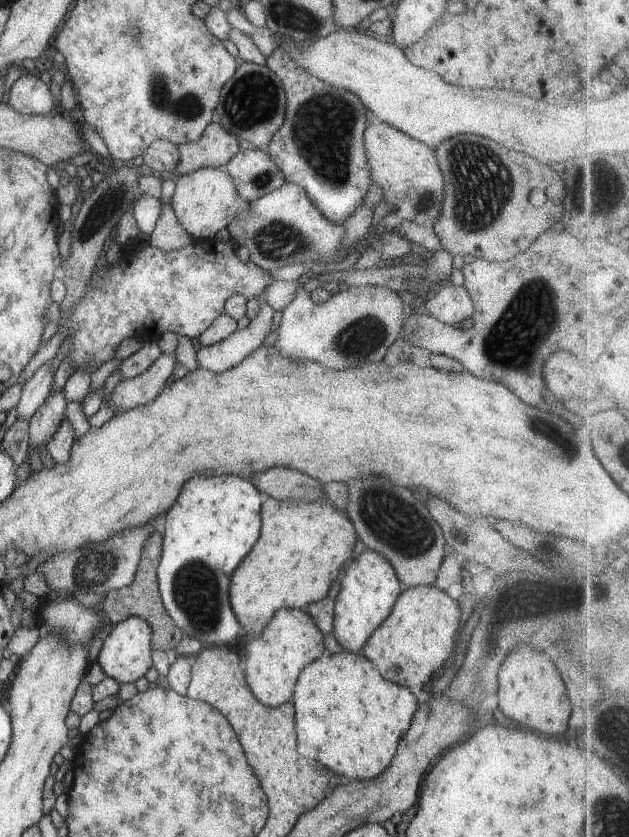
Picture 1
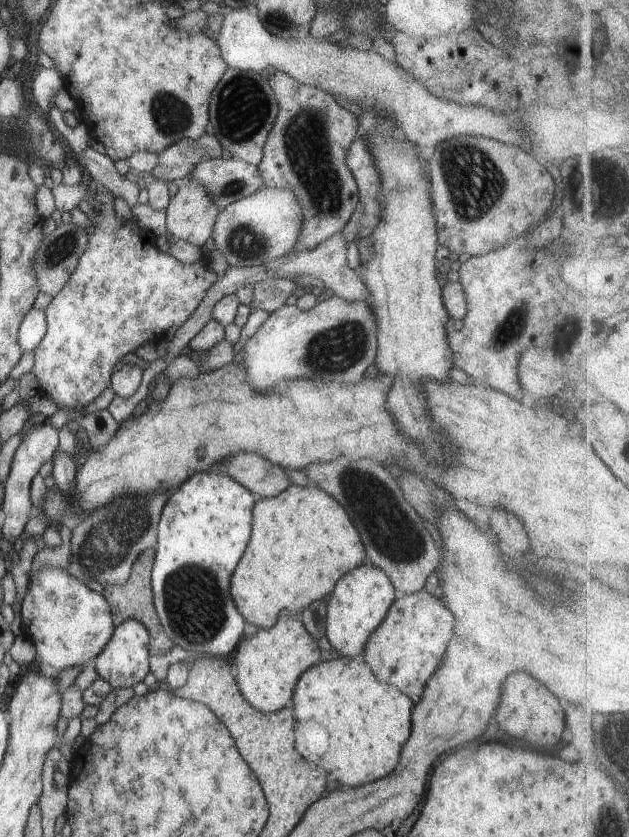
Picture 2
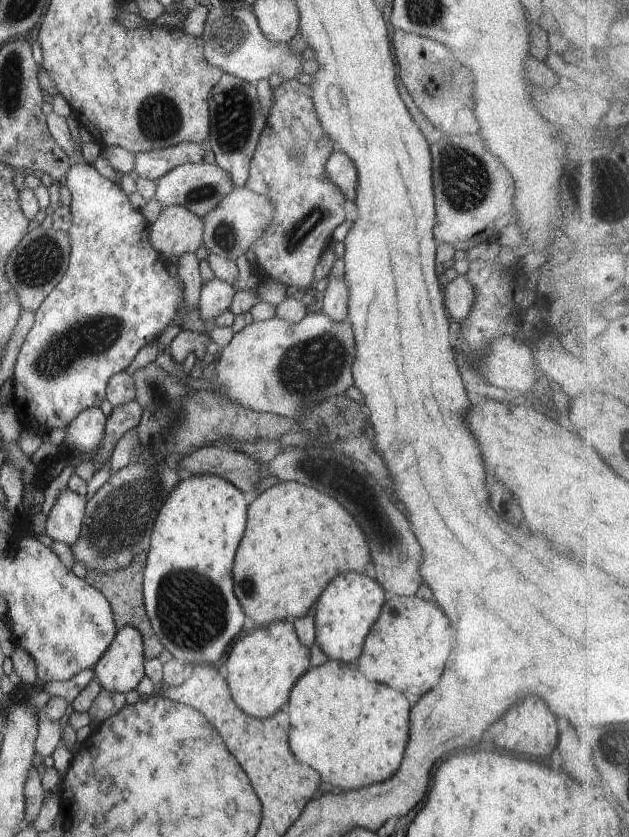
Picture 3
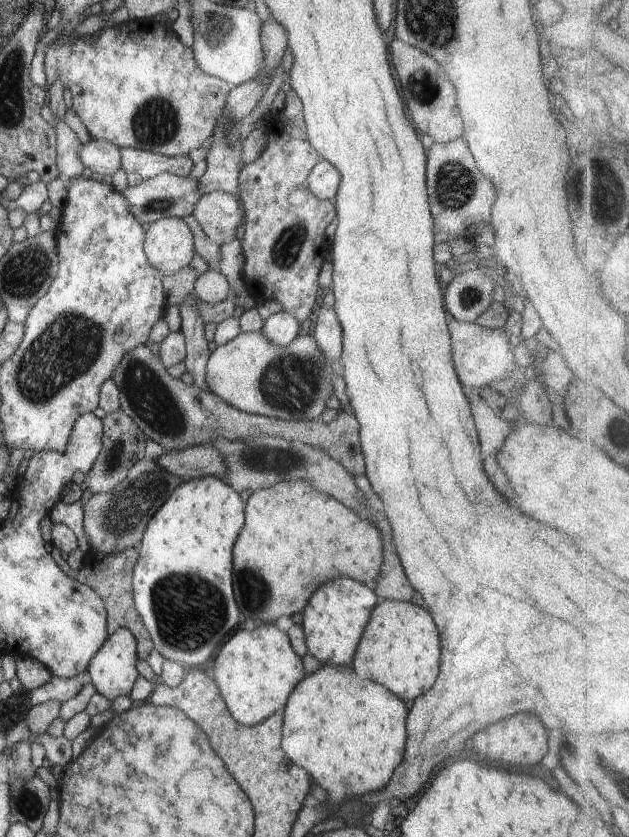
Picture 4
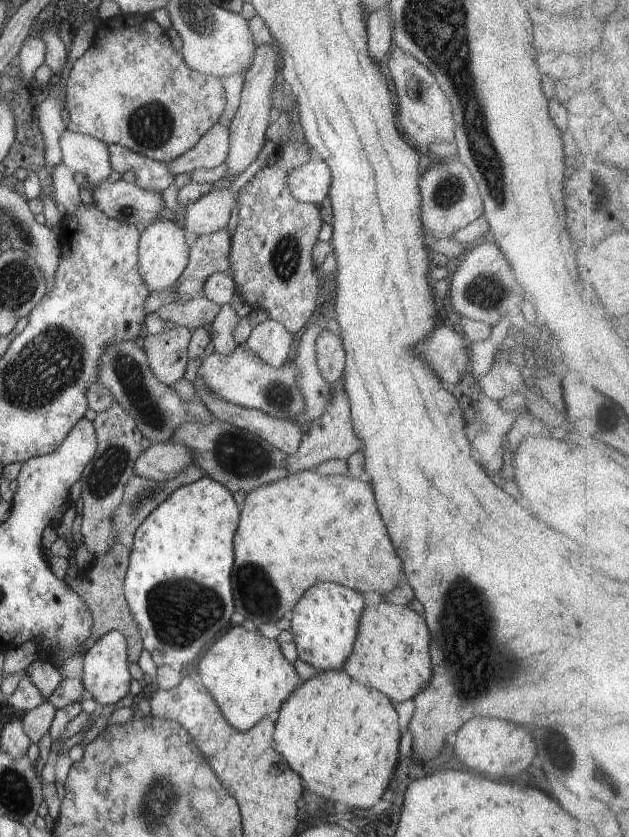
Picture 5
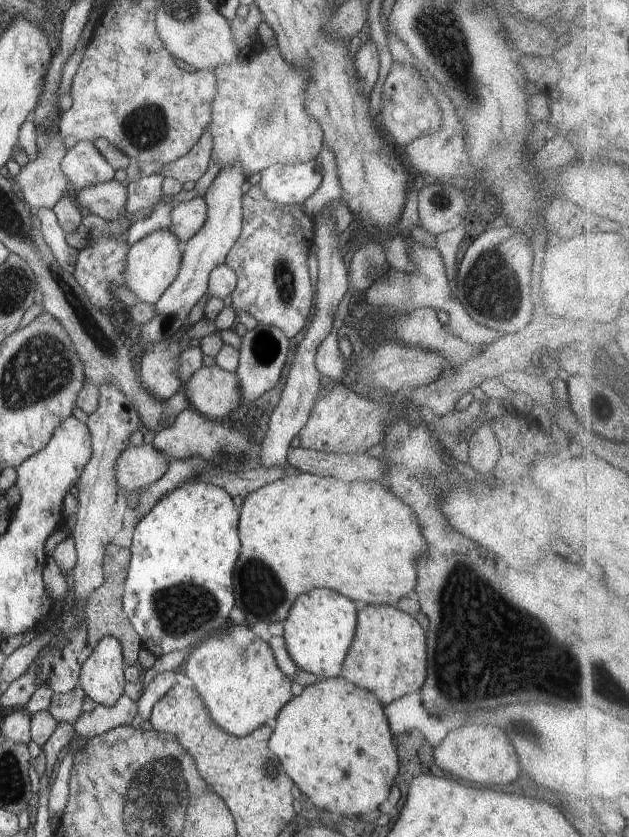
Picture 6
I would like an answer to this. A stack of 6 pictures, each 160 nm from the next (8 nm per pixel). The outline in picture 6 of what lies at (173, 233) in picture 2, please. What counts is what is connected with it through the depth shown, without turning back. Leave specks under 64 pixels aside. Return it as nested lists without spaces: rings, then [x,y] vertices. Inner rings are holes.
[[[170,228],[152,230],[129,247],[125,257],[124,284],[137,300],[154,305],[176,277],[181,257],[179,240]]]

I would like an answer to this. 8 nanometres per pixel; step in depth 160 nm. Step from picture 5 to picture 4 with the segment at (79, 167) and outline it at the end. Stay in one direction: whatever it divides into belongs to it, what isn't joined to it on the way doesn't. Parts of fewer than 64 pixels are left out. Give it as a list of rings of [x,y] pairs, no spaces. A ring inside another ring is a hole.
[[[90,139],[87,144],[79,144],[77,158],[79,158],[79,162],[84,169],[102,176],[108,175],[111,177],[119,169],[119,150],[109,142]]]

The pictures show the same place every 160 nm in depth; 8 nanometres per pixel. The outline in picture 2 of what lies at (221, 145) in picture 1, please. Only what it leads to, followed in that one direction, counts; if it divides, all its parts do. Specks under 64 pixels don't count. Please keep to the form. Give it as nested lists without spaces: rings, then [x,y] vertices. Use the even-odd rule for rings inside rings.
[[[207,132],[203,133],[197,140],[181,139],[158,152],[158,165],[151,173],[156,180],[162,180],[165,183],[171,180],[185,181],[198,162],[220,157],[222,149],[221,143]]]

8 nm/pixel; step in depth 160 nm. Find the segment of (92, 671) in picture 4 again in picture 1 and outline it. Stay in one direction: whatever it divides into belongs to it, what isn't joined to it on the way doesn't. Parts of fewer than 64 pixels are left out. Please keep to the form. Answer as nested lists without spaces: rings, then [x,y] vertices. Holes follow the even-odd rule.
[[[135,615],[112,625],[102,642],[96,660],[104,675],[116,680],[119,684],[134,683],[143,676],[146,670],[152,666],[150,634],[151,629],[147,622]]]

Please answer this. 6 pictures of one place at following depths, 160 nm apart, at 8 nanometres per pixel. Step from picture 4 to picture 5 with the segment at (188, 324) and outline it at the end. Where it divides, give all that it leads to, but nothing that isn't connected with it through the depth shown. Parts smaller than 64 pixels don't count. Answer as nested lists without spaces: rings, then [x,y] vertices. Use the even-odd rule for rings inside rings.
[[[190,372],[189,377],[195,389],[195,396],[201,400],[201,403],[212,413],[215,419],[269,442],[270,446],[273,446],[273,448],[279,450],[279,452],[283,452],[286,456],[296,452],[300,444],[300,435],[302,434],[299,430],[300,426],[296,422],[276,420],[265,414],[265,412],[229,404],[229,402],[221,400],[217,394],[213,394],[213,392],[205,386],[205,382],[203,382],[199,376],[196,376],[194,372]]]

